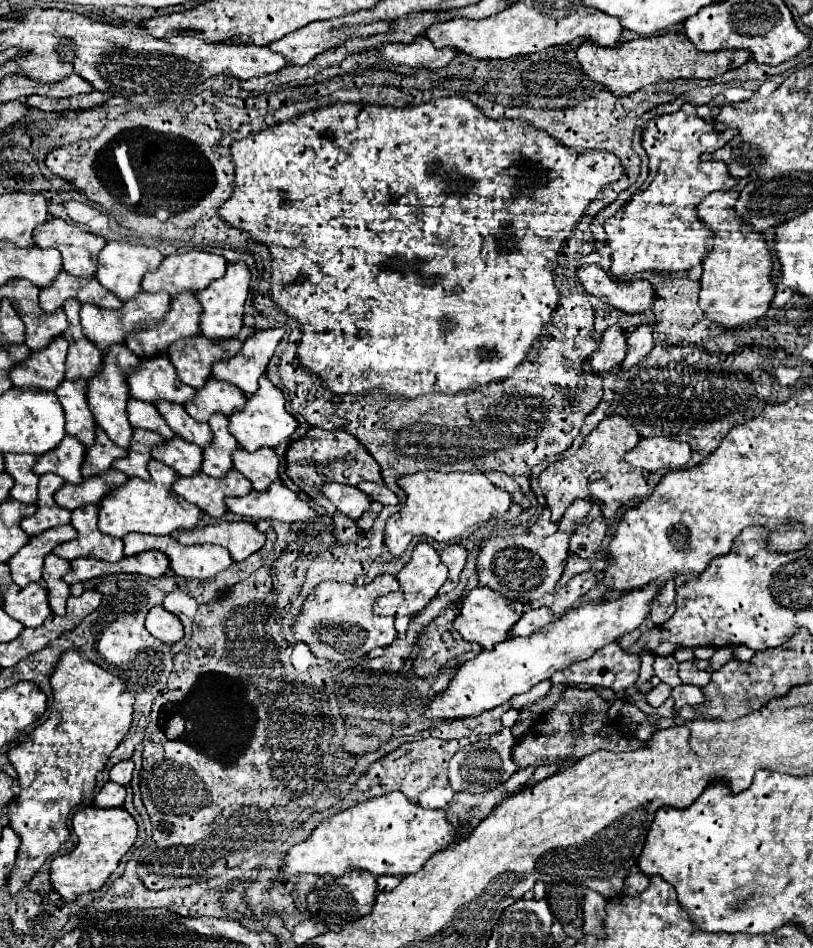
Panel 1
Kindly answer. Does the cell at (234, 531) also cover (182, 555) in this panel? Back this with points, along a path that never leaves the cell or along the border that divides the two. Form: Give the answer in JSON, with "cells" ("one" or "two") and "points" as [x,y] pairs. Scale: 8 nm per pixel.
{"cells":"two","points":[[172,535],[179,544],[185,546],[212,544],[226,548],[234,561]]}

